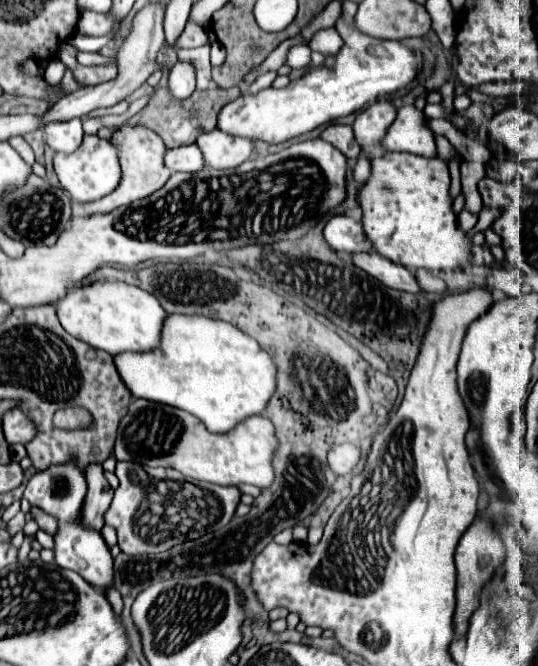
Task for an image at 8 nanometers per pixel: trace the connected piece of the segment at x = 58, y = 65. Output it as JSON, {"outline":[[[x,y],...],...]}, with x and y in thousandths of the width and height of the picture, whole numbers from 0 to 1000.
{"outline":[[[91,90],[91,96],[87,96],[87,105],[84,105],[84,120],[91,123],[91,126],[110,126],[113,123],[113,117],[117,117],[117,111],[121,111],[121,96],[113,93],[113,90]]]}

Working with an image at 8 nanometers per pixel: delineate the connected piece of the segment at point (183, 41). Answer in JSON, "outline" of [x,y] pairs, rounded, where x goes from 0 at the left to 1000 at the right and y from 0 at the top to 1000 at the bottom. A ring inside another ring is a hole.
{"outline":[[[348,30],[348,39],[336,48],[336,54],[329,57],[329,63],[322,66],[322,72],[366,72],[366,69],[377,69],[377,66],[385,66],[381,42]]]}

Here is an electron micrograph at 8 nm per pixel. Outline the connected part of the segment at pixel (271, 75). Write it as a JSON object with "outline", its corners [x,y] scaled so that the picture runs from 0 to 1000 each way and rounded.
{"outline":[[[511,105],[485,111],[485,114],[481,114],[481,117],[478,117],[478,120],[474,120],[467,129],[463,129],[463,138],[467,138],[467,141],[474,141],[474,138],[481,138],[481,135],[489,135],[489,132],[504,129],[511,117],[515,117],[515,108],[511,108]]]}

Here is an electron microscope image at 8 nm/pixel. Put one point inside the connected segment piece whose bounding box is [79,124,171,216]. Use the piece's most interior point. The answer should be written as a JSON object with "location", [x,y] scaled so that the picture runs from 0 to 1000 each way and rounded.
{"location":[260,227]}

